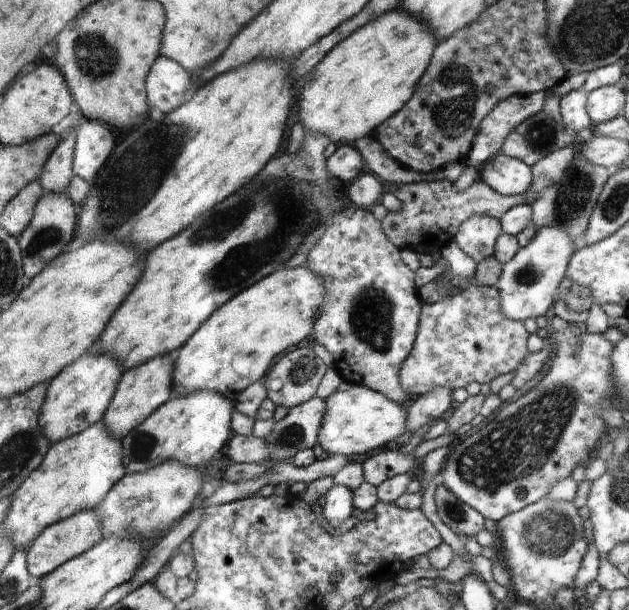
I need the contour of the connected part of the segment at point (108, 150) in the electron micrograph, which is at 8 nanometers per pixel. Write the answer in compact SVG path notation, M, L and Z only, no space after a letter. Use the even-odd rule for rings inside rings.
M89 119L76 120L77 145L73 156L75 176L85 179L88 183L93 175L104 167L115 147L111 131L99 121Z

